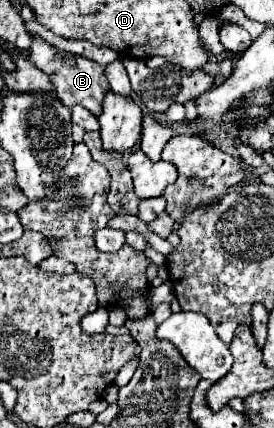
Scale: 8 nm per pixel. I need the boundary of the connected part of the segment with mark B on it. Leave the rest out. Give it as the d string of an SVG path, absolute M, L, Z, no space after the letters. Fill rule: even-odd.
M35 36L33 44L31 44L31 52L29 52L29 60L35 62L37 68L41 68L43 72L49 74L57 96L65 102L65 106L69 104L79 104L83 108L87 108L93 116L101 114L101 102L105 92L109 90L107 78L103 74L103 66L99 66L93 60L87 60L83 56L69 56L61 50L55 50L51 44L47 44L43 38Z

